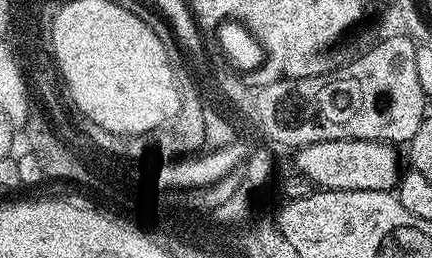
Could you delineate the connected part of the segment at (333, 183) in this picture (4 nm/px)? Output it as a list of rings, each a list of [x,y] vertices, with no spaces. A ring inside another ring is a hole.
[[[329,139],[312,145],[300,145],[294,150],[294,168],[319,189],[333,191],[391,191],[401,176],[399,157],[390,144],[382,141]]]

